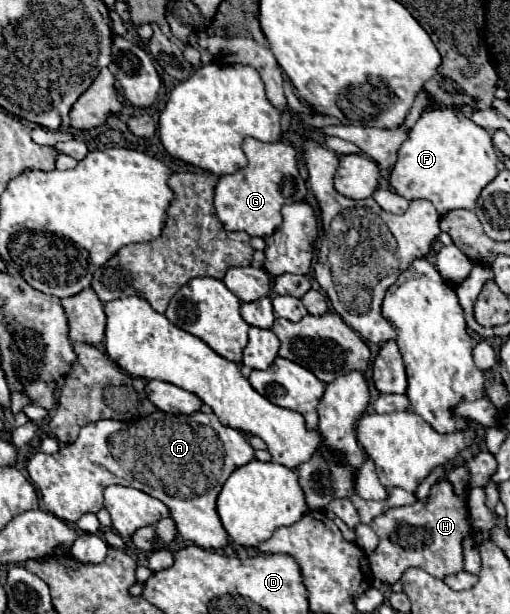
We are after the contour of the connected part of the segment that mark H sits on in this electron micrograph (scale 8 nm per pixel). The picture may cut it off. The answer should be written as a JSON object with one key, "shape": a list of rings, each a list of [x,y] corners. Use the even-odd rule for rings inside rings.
{"shape":[[[447,479],[437,480],[431,486],[425,502],[415,502],[411,506],[387,510],[383,516],[371,522],[371,528],[379,536],[379,546],[375,554],[369,556],[371,572],[375,578],[387,584],[395,584],[401,574],[411,568],[423,568],[435,578],[445,578],[463,570],[463,540],[473,534],[467,520],[467,494],[457,494]]]}

